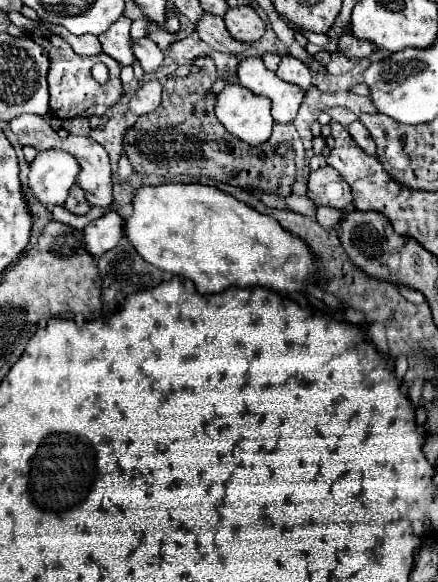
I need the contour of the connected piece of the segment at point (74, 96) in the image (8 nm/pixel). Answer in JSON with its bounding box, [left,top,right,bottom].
[31,34,123,120]

